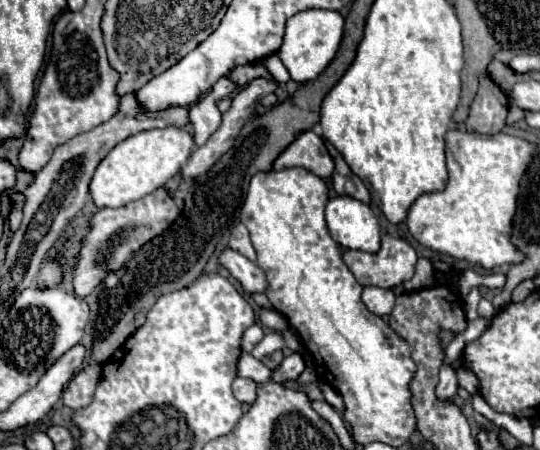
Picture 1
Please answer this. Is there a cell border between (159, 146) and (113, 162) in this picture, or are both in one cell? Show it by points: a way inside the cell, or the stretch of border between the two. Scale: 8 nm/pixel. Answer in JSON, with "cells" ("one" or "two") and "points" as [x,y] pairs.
{"cells":"one","points":[[135,155]]}

